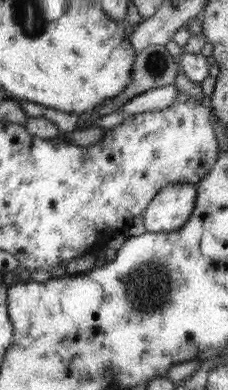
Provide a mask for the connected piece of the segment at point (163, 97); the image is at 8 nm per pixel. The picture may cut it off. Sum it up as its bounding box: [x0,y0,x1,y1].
[118,84,182,116]

